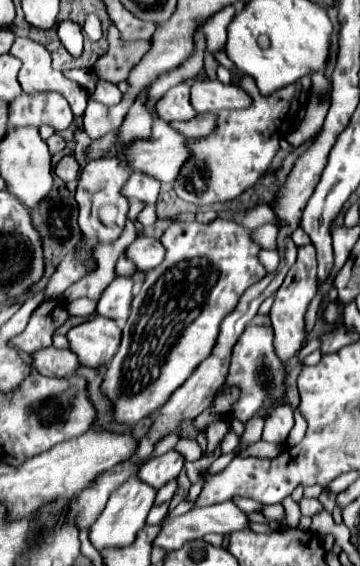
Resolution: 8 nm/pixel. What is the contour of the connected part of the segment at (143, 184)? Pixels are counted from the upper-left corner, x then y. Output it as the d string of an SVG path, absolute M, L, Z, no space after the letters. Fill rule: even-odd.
M133 172L133 176L129 178L129 182L123 188L123 196L127 196L129 200L141 200L147 204L155 204L159 186L161 186L161 182L157 178L143 174L143 172Z

